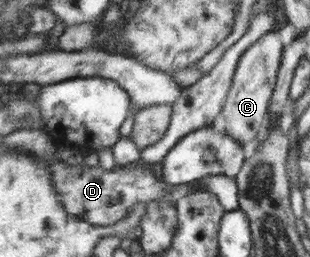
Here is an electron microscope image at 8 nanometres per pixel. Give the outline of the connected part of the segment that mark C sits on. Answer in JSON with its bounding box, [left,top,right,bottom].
[222,30,285,146]

